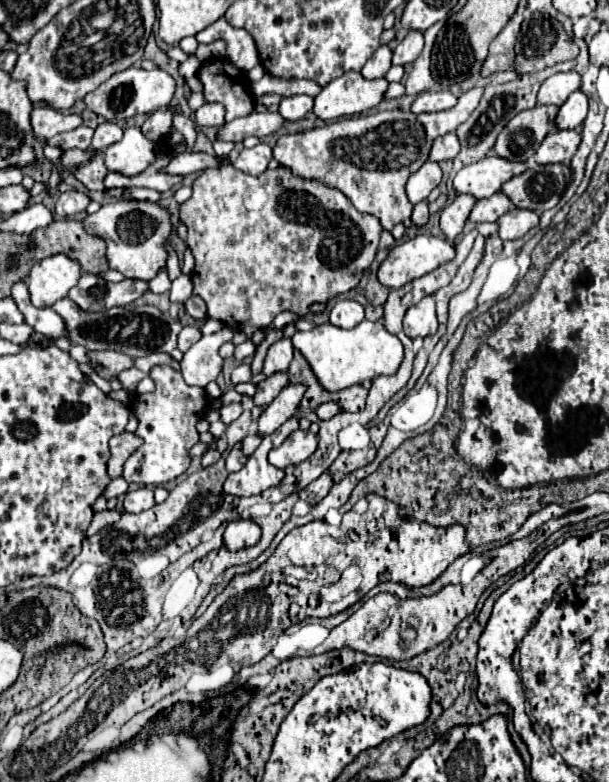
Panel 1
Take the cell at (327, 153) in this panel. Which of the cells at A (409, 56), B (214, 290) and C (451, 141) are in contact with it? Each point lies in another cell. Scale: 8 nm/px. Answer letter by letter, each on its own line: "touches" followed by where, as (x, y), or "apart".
A: apart
B: touches (337, 189)
C: touches (436, 139)

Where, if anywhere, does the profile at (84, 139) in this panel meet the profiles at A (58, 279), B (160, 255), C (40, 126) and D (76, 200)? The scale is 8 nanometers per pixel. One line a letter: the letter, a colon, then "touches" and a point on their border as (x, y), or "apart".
A: apart
B: apart
C: touches (64, 131)
D: apart

